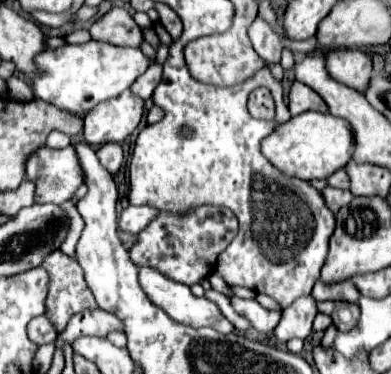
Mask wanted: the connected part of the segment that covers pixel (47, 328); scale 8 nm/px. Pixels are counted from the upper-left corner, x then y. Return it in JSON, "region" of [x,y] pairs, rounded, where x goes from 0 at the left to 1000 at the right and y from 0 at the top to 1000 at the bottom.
{"region":[[[107,842],[107,848],[92,848],[92,853],[77,858],[77,869],[72,869],[72,901],[92,922],[123,922],[123,917],[143,912],[143,885],[128,869],[128,858]]]}

